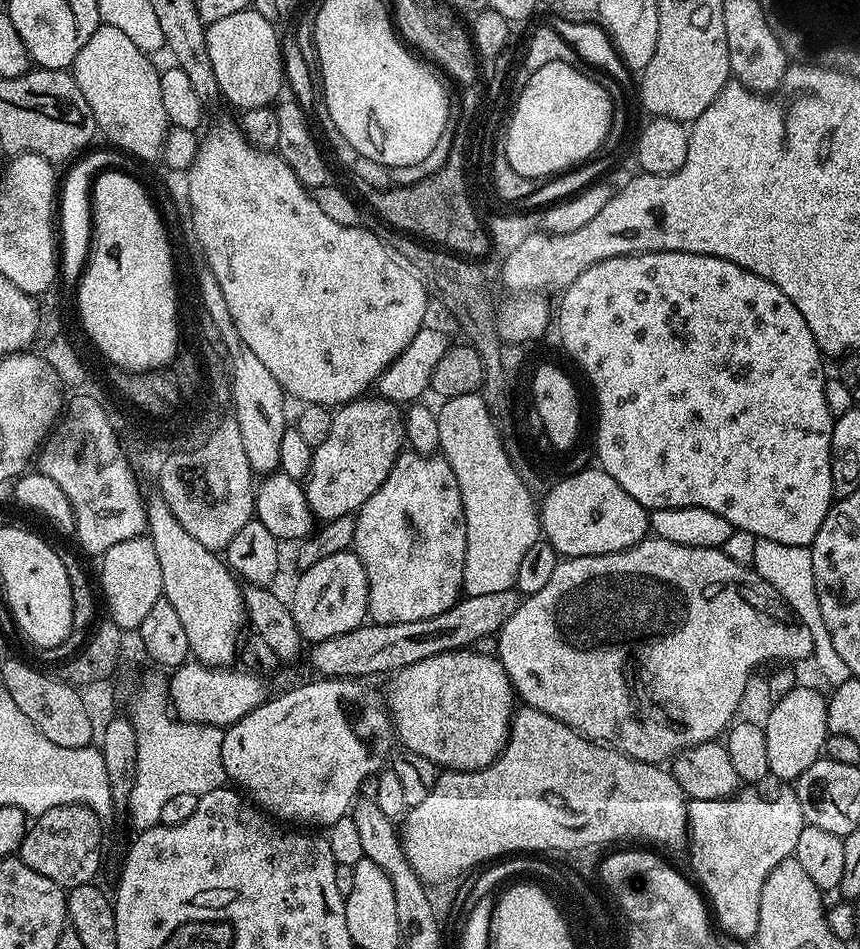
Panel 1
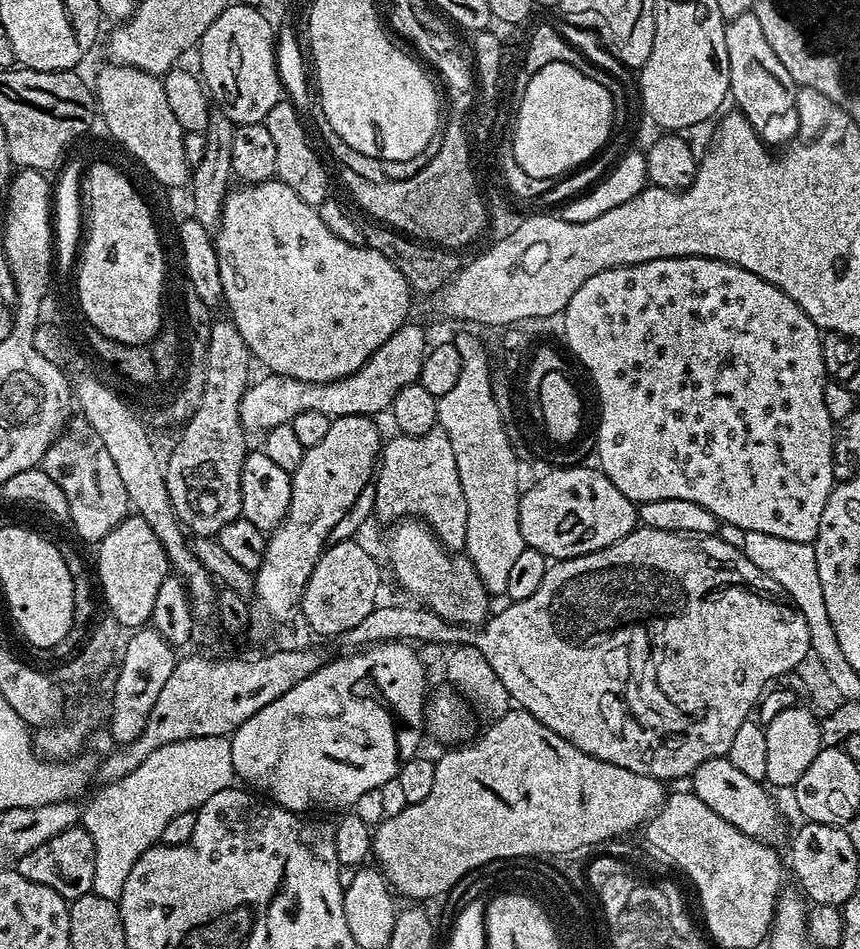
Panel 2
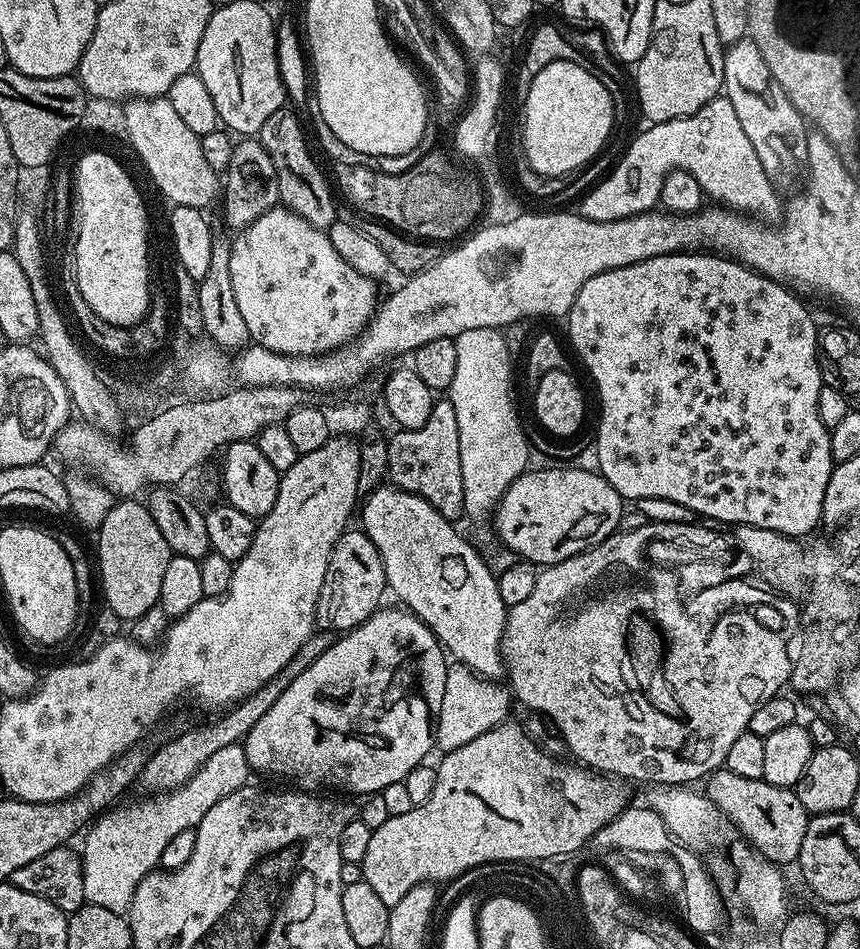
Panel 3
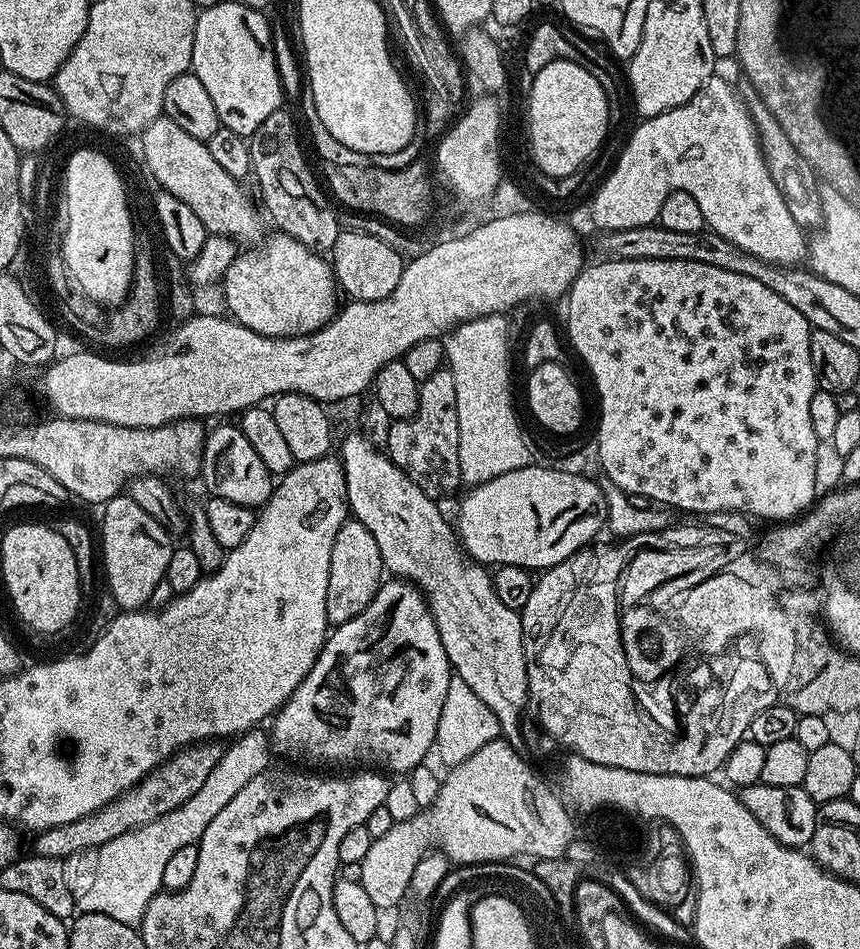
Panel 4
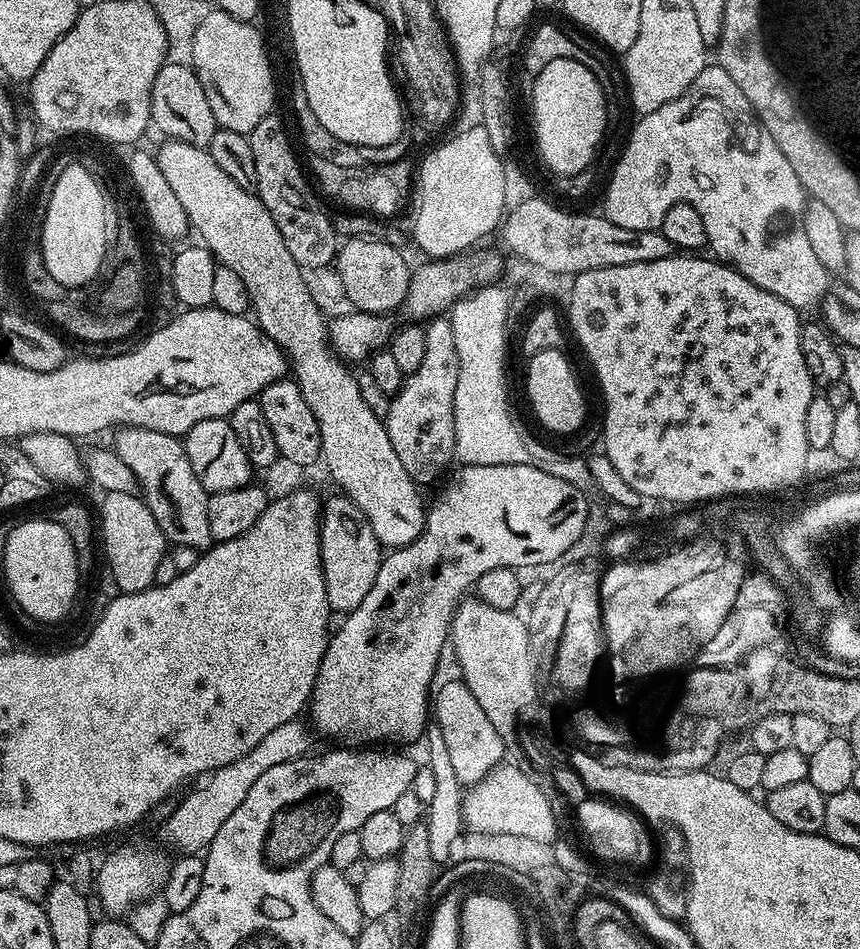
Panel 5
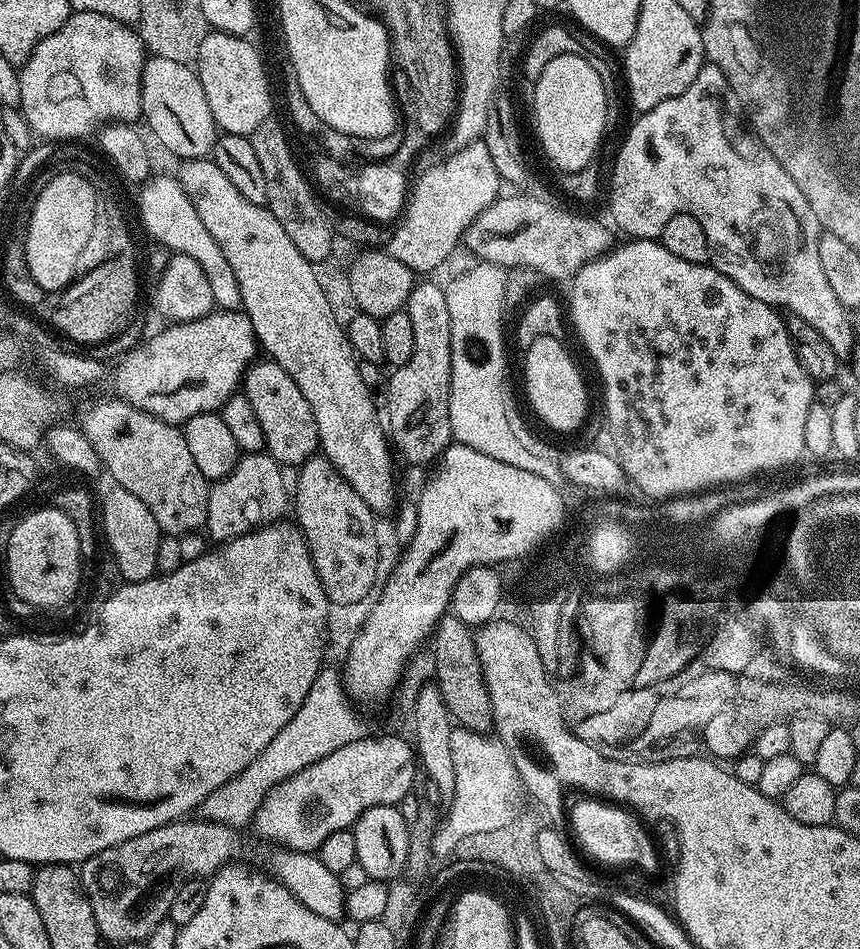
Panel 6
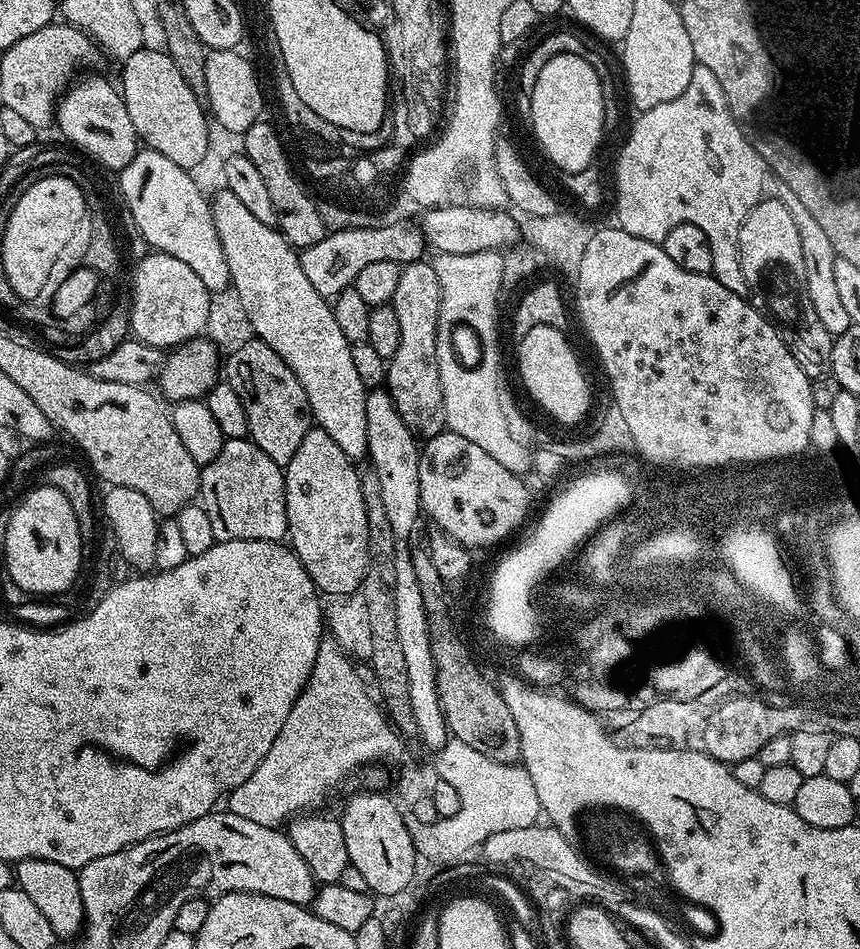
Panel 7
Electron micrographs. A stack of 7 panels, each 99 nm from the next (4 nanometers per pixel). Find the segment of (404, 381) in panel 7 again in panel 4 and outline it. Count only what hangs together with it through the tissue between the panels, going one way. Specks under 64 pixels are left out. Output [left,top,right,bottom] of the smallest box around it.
[386,367,461,498]

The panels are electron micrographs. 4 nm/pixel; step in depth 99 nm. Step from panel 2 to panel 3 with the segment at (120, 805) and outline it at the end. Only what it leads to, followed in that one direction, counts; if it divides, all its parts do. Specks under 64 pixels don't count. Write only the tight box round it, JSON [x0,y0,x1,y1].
[82,743,250,913]

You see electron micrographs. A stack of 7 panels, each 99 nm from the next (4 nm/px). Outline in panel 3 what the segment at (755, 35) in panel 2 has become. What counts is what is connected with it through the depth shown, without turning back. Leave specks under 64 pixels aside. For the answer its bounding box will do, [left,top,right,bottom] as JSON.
[722,38,810,190]

